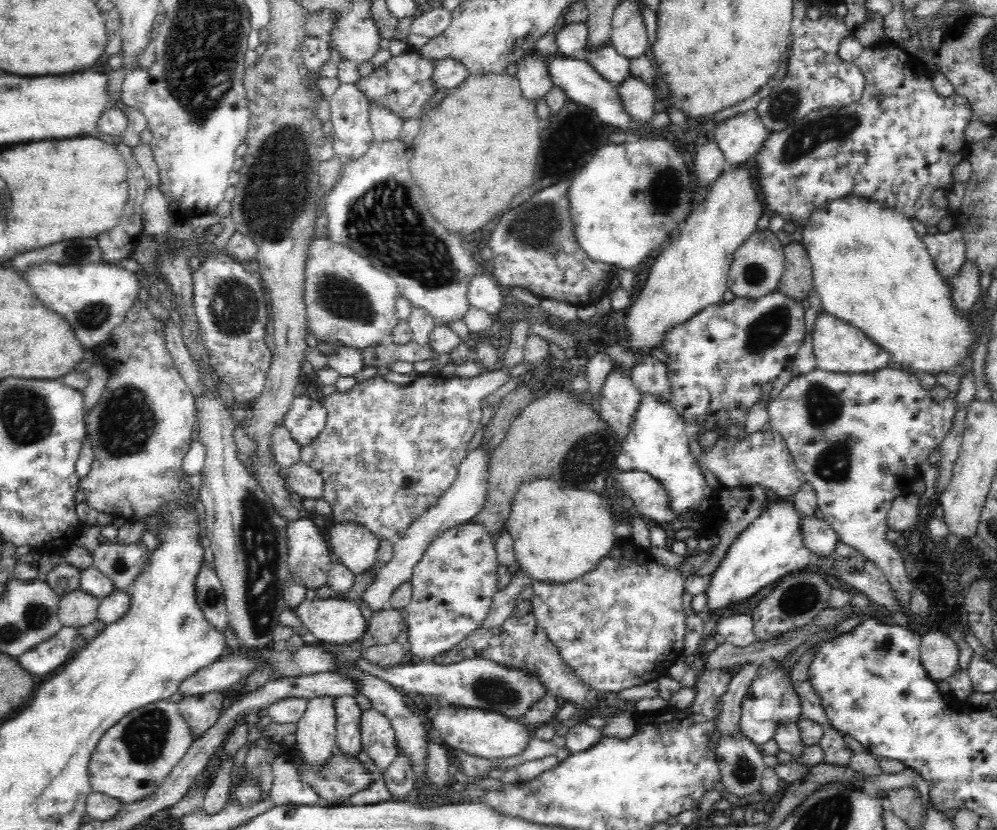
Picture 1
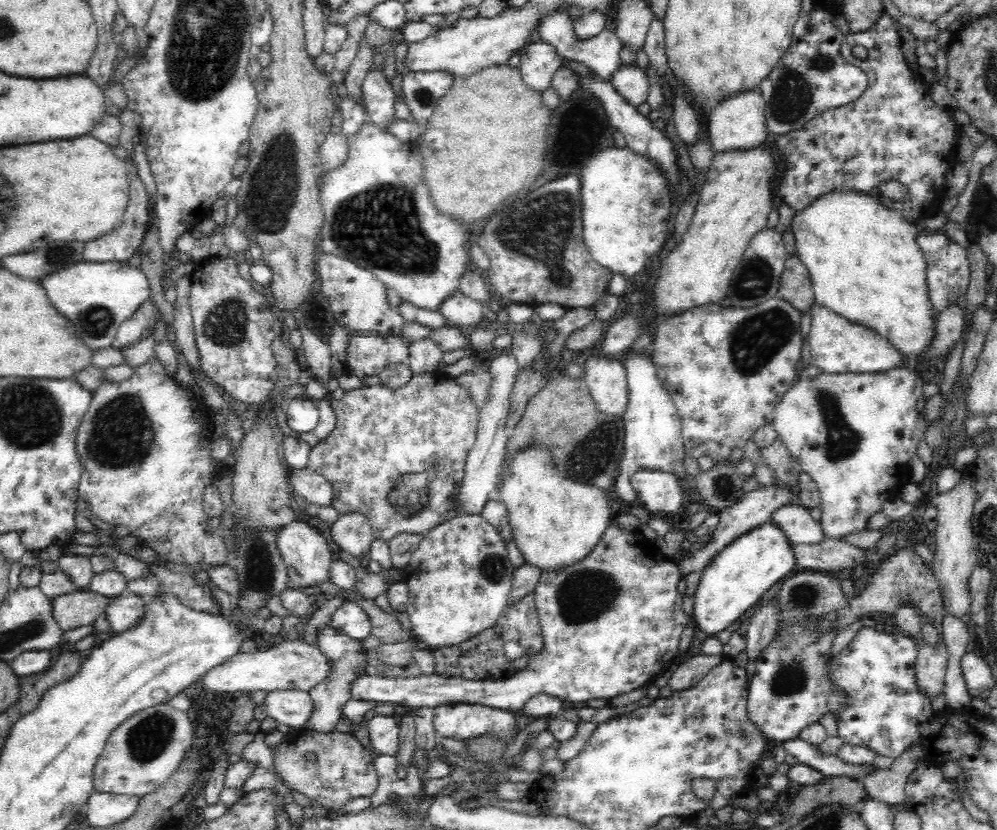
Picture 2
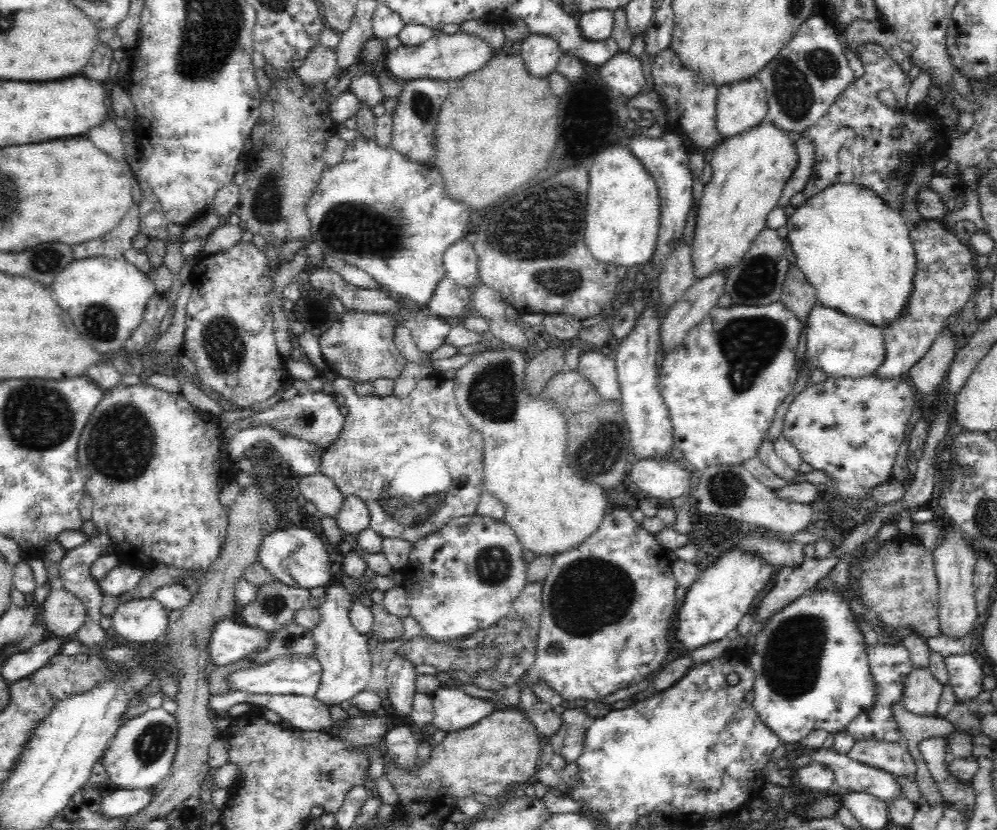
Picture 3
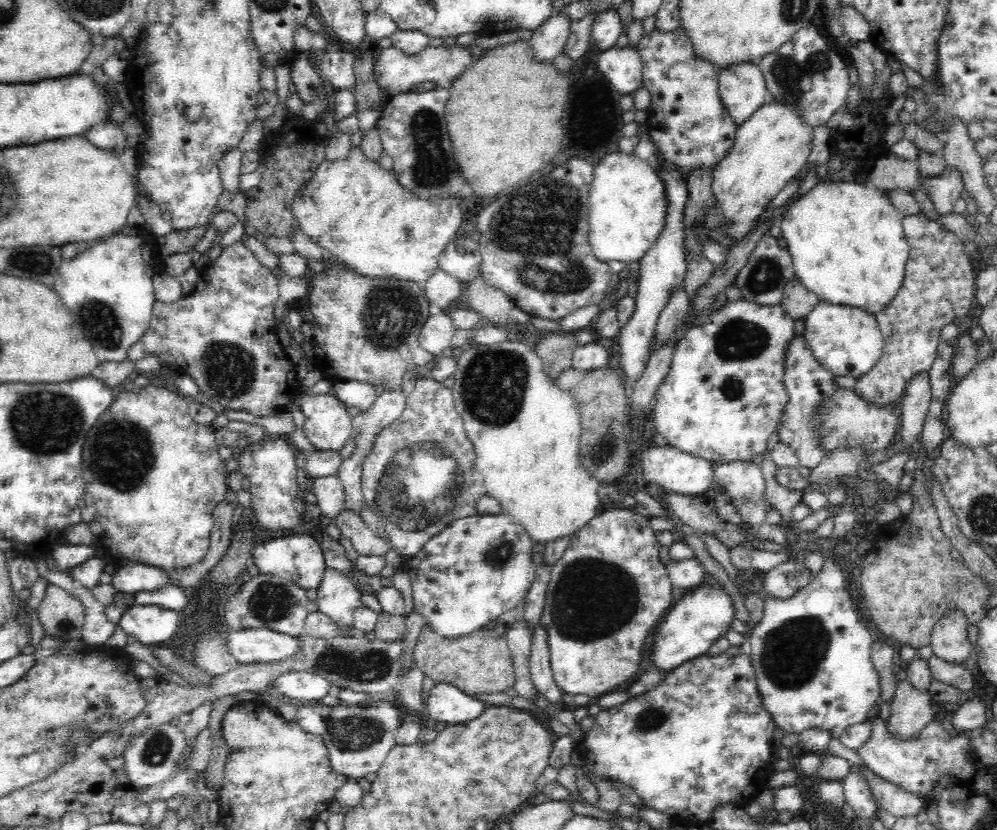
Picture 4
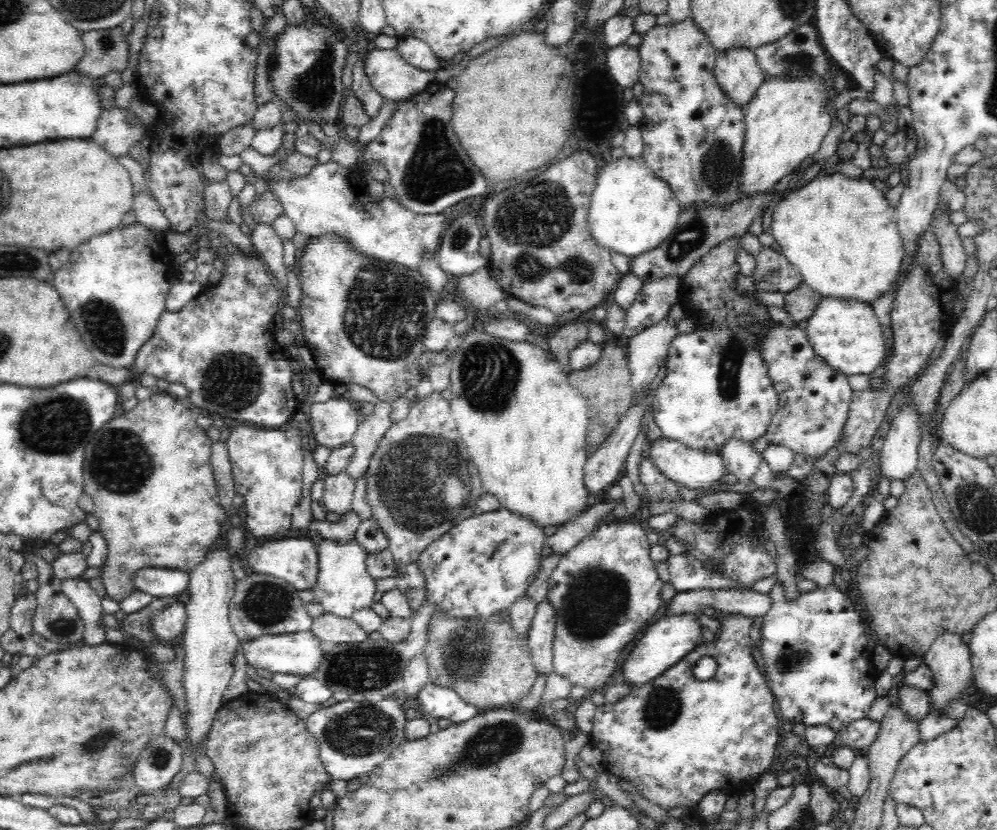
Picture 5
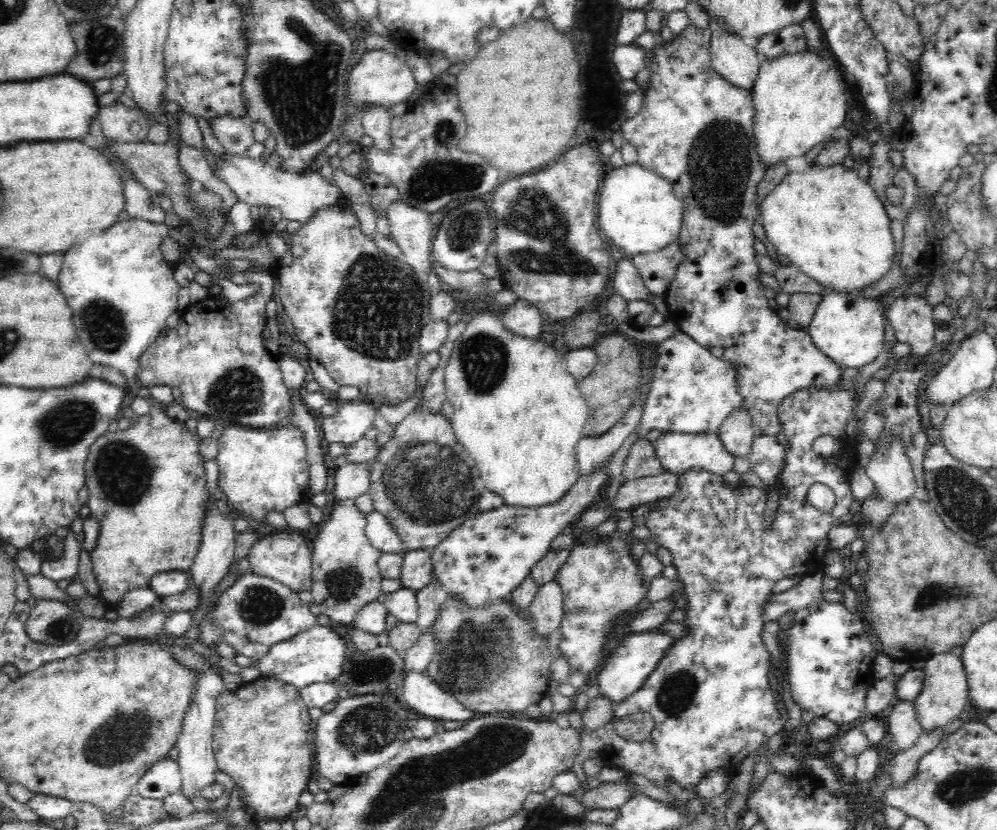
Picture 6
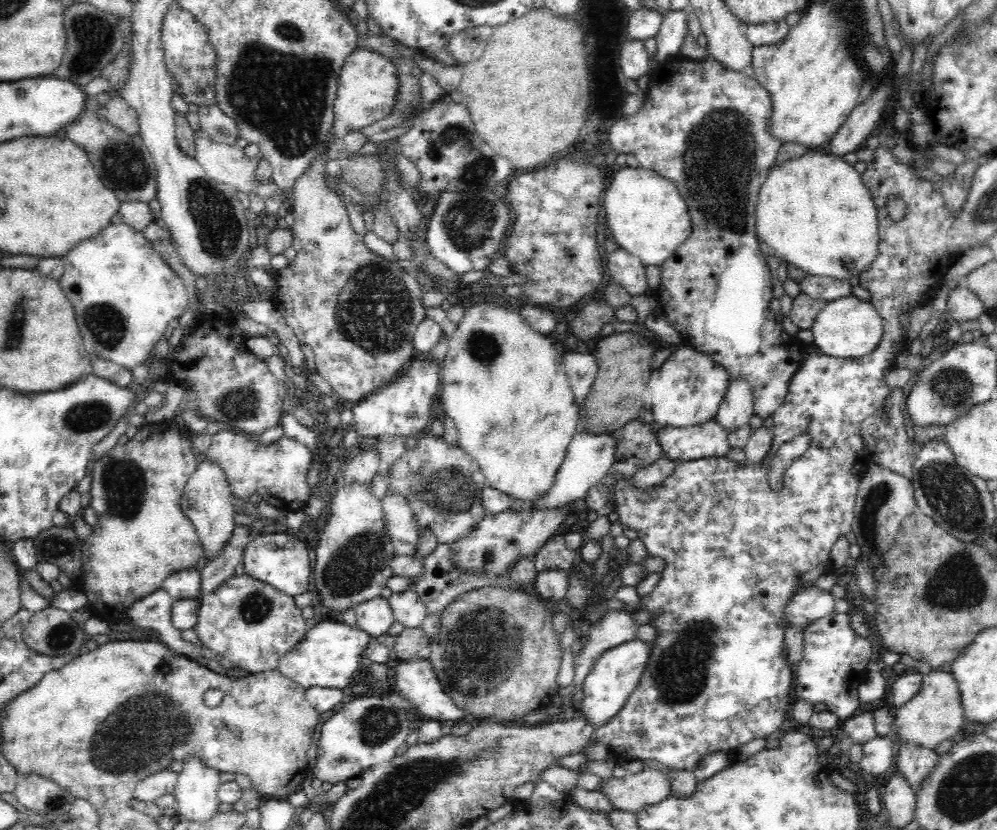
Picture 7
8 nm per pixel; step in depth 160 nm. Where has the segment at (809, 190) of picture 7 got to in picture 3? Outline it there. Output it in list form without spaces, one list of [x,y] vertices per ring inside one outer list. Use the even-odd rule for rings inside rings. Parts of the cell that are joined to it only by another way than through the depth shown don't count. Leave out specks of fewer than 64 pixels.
[[[854,183],[828,186],[822,192],[814,194],[802,206],[789,209],[785,226],[788,230],[788,242],[796,256],[794,266],[804,273],[808,282],[816,289],[818,303],[854,319],[864,319],[866,323],[876,327],[892,324],[892,320],[900,316],[908,299],[908,292],[912,291],[916,253],[908,226],[900,213],[890,208],[874,191],[860,188]]]

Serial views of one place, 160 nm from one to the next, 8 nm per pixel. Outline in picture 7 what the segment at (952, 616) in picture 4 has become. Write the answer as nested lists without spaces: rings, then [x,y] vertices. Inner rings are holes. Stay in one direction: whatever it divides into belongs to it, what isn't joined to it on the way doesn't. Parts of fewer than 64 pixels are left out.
[[[948,669],[932,670],[928,675],[923,675],[920,692],[917,692],[906,704],[900,708],[893,708],[892,711],[896,749],[906,743],[912,743],[935,752],[944,740],[952,740],[960,734],[962,724],[965,722],[958,683]]]

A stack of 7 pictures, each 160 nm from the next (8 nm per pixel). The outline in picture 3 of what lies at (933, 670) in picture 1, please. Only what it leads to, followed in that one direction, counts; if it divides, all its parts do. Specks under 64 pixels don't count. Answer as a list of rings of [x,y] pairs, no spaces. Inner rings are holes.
[[[913,669],[904,682],[902,696],[900,696],[898,702],[901,704],[902,708],[914,715],[923,717],[933,716],[937,710],[942,690],[943,686],[934,679],[929,669]]]

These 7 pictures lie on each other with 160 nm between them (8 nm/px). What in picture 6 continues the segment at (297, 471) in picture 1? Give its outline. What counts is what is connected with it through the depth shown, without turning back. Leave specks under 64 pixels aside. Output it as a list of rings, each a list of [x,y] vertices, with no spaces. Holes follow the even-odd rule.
[[[341,461],[335,470],[336,483],[334,487],[335,500],[354,498],[358,500],[361,494],[368,493],[372,483],[373,465],[361,463],[347,463]]]

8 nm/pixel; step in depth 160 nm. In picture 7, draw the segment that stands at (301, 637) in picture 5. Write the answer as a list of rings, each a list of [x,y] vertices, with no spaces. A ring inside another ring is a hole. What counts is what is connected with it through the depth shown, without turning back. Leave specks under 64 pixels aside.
[[[321,621],[310,625],[303,639],[288,651],[279,662],[279,671],[302,688],[346,688],[352,673],[364,669],[365,650],[374,636],[364,629],[339,621]]]

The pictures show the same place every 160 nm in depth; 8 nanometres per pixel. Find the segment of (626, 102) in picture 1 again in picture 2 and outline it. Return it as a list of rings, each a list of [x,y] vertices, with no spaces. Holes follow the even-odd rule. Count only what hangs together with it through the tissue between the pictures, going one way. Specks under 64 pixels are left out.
[[[636,63],[632,66],[620,64],[608,81],[616,92],[633,107],[645,102],[649,94],[648,77]]]

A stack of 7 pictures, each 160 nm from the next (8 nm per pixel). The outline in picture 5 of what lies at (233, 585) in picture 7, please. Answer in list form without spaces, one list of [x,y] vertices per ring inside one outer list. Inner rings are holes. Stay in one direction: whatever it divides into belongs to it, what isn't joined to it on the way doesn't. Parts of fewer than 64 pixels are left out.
[[[248,572],[247,576],[236,580],[229,608],[229,621],[240,644],[260,635],[290,635],[298,631],[311,630],[313,618],[308,615],[305,604],[300,600],[298,591],[282,579],[267,574]]]

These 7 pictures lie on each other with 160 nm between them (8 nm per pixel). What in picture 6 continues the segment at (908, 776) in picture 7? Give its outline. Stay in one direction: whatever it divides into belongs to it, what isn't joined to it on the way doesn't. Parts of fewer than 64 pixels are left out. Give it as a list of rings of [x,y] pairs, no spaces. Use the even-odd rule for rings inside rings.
[[[896,700],[884,717],[888,739],[892,740],[895,752],[907,751],[913,747],[923,733],[922,727],[916,719],[912,701]]]

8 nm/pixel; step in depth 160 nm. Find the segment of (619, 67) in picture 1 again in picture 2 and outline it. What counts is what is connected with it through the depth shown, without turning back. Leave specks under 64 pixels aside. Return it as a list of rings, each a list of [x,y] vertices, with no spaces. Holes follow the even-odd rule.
[[[557,10],[546,12],[546,14],[540,18],[538,24],[540,40],[551,44],[557,50],[558,56],[563,60],[582,62],[586,64],[590,70],[594,70],[601,79],[608,81],[610,76],[615,74],[621,64],[619,55],[621,42],[620,39],[617,38],[616,32],[604,29],[598,36],[582,39],[575,33],[575,26],[573,24],[574,20],[564,10],[561,12]]]

